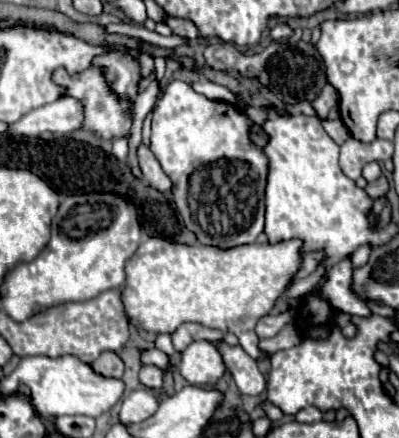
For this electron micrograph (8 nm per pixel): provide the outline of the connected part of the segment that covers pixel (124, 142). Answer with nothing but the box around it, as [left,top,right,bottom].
[112,137,128,162]

